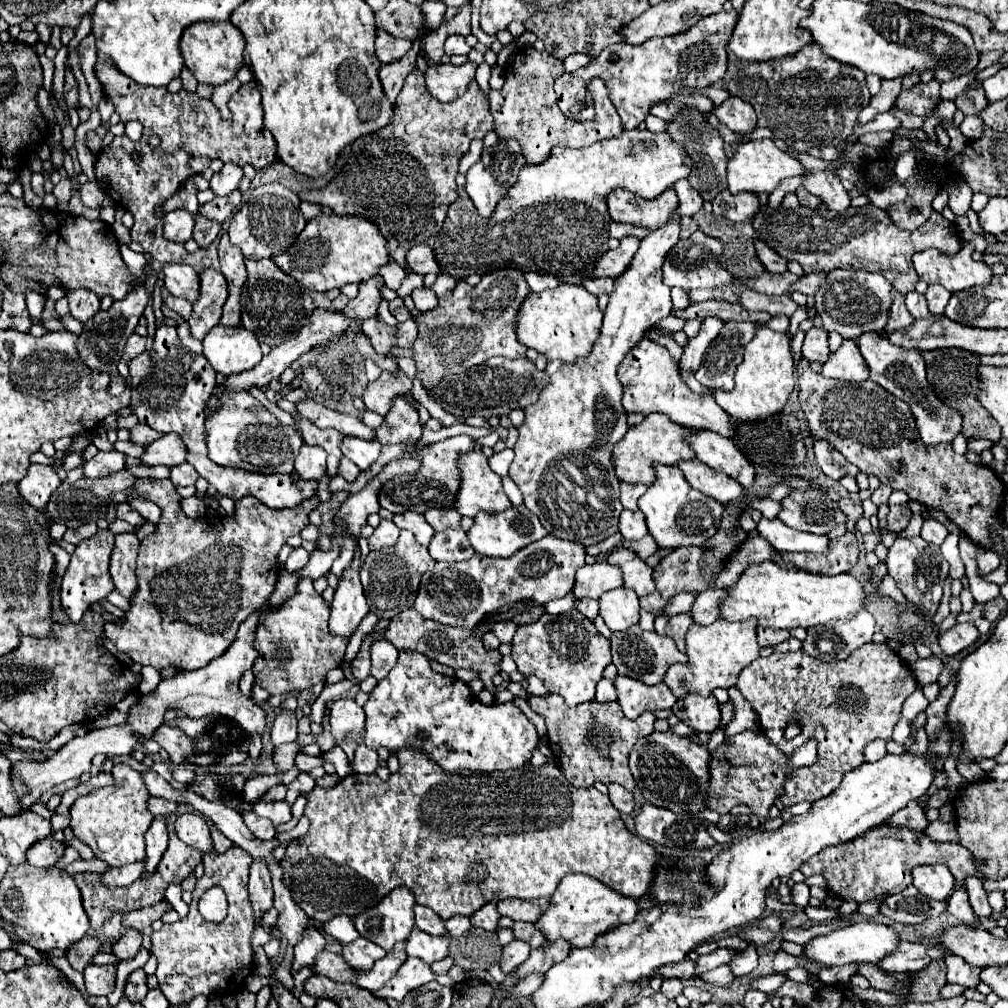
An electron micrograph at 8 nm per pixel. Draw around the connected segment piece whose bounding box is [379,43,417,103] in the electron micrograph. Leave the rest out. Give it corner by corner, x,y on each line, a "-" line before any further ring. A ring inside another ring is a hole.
417,43
413,45
413,49
403,57
403,61
395,61
393,65
381,65
379,69
379,79
381,79
381,87
385,97
395,103
405,77
417,67

